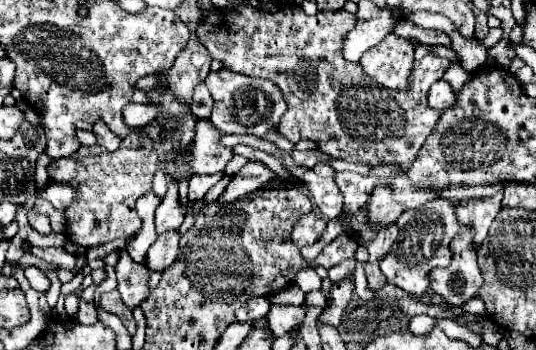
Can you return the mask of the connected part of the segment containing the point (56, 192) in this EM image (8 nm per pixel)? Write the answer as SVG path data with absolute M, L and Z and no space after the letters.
M48 178L46 186L44 188L38 188L36 196L38 198L44 198L48 200L56 210L66 210L80 194L80 186L72 186L72 184L66 184L66 182L56 182L52 178Z

